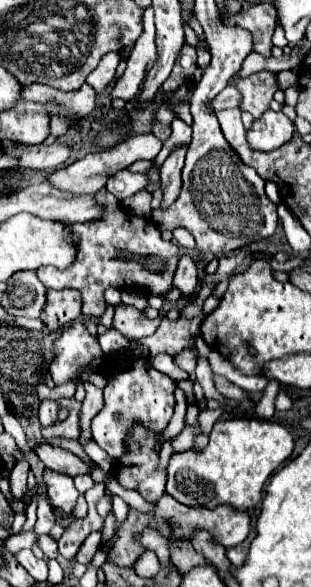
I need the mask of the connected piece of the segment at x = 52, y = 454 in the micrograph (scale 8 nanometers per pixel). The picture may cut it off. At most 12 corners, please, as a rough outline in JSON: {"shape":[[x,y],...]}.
{"shape":[[49,443],[35,453],[51,471],[71,477],[89,473],[89,465],[67,449]]}

